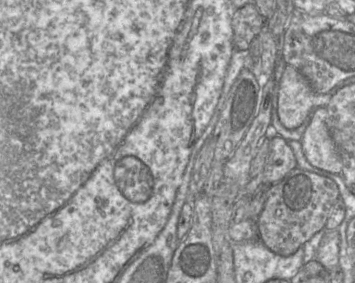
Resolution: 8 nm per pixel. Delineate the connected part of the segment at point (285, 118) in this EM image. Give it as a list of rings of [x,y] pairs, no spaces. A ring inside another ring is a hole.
[[[287,65],[278,91],[278,117],[285,128],[293,130],[303,124],[313,109],[314,94],[318,93],[315,93],[306,77],[293,66]]]

